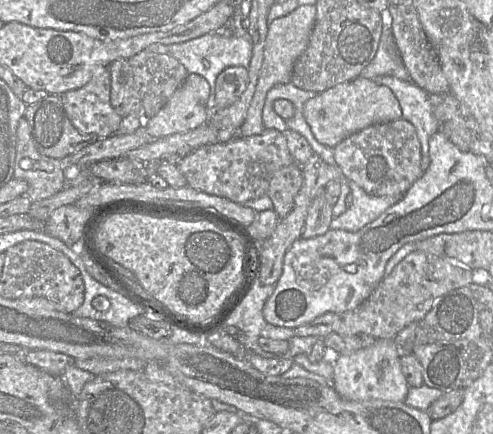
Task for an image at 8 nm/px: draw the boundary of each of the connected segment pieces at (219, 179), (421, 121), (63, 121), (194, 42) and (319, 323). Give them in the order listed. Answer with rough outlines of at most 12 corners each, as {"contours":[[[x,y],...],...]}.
{"contours":[[[265,129],[200,146],[175,165],[188,186],[245,204],[294,162]],[[373,80],[392,91],[402,118],[415,127],[423,175],[430,165],[429,138],[439,130],[429,94],[412,81]],[[62,97],[27,105],[37,150],[64,159],[100,139],[73,126]],[[208,33],[182,43],[153,43],[210,86],[214,110],[217,76],[227,67],[248,68],[252,43],[241,35]],[[415,250],[356,308],[295,336],[393,339],[472,269]]]}

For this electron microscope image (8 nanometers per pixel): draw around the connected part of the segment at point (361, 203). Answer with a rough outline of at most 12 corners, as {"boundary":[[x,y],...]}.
{"boundary":[[353,181],[353,202],[330,229],[356,232],[402,196],[369,195]]}

